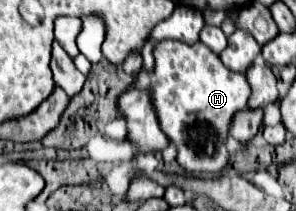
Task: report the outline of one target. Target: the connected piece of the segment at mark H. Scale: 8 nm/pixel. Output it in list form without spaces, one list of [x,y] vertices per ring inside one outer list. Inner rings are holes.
[[[161,40],[155,48],[155,70],[141,70],[131,88],[149,88],[153,92],[153,104],[161,130],[177,146],[177,162],[185,168],[185,172],[219,172],[227,164],[227,128],[233,114],[247,106],[251,92],[245,74],[225,68],[219,56],[203,42],[185,44],[177,40]],[[189,126],[207,130],[189,130]]]

